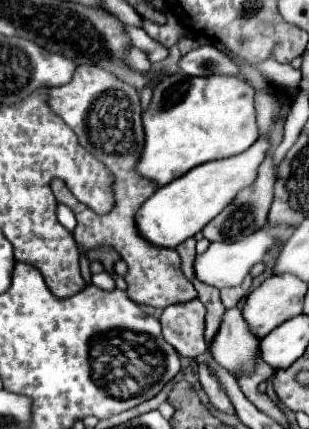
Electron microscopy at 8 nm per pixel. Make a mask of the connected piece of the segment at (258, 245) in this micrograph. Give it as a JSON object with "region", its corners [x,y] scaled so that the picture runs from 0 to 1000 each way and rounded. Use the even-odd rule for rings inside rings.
{"region":[[[861,520],[854,534],[764,562],[764,566],[680,566],[680,576],[634,594],[634,608],[628,608],[628,636],[634,636],[634,650],[667,660],[667,664],[686,664],[699,674],[725,674],[725,669],[764,669],[783,660],[783,650],[809,636],[809,627],[848,608],[848,599],[893,571],[893,557],[867,543],[867,529],[874,520]]]}

